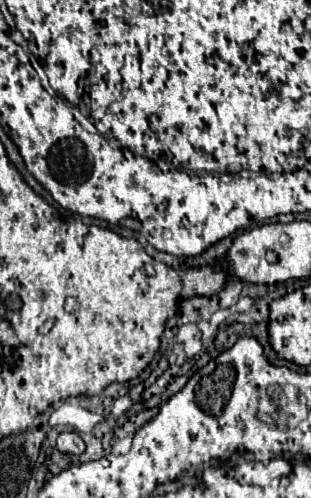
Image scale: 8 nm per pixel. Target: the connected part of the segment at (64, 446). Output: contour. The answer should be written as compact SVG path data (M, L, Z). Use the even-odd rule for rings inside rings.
M76 432L60 434L60 436L58 436L58 450L60 450L62 454L80 456L80 454L84 452L84 442L82 442L82 438L80 438Z

